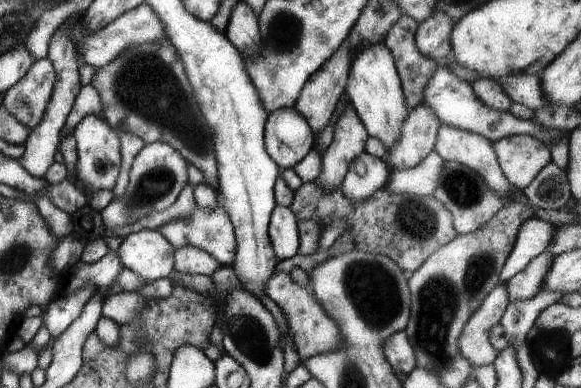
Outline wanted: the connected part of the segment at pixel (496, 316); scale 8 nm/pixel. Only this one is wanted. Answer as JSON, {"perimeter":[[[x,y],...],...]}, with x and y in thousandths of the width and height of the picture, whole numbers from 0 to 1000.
{"perimeter":[[[857,732],[831,776],[826,796],[807,822],[793,858],[795,915],[818,946],[850,936],[859,920],[861,907],[842,881],[840,856],[862,825],[876,781],[874,737]]]}

